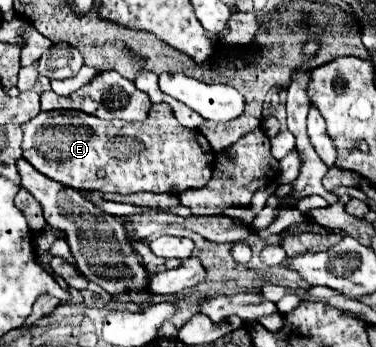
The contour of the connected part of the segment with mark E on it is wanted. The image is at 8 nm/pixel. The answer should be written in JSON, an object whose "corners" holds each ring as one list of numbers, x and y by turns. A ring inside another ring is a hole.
{"corners":[[153,104,149,118,145,122,125,122,125,120,101,120,85,112,41,112,23,126,23,158,45,176,55,182,67,184,77,190,99,190,99,192,155,192,177,196,185,190,203,188,215,166,215,150,209,146,205,136,197,130,179,126,177,118,167,104],[103,170,105,176,99,178,97,172]]}

